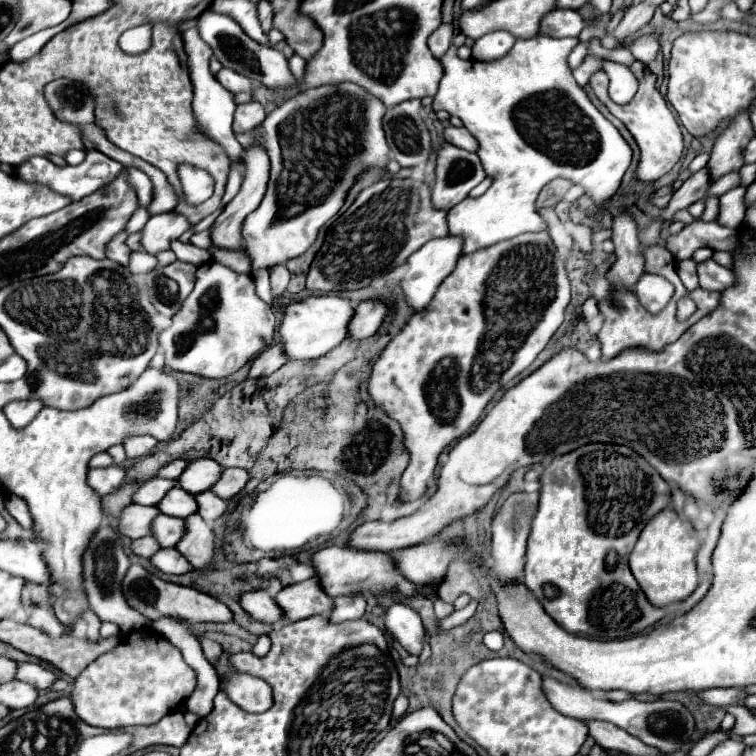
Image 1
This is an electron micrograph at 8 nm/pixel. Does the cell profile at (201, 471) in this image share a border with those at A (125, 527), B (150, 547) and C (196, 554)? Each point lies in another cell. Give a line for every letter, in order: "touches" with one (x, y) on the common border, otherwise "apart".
A: apart
B: apart
C: apart

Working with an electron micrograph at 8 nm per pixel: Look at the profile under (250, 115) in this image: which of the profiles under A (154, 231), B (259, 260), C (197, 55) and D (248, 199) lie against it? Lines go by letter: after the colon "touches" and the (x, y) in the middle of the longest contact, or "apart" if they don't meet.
A: apart
B: touches (253, 126)
C: touches (232, 120)
D: apart

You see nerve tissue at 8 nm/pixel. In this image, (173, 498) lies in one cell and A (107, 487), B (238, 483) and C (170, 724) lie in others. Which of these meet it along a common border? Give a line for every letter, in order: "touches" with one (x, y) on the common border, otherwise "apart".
A: apart
B: apart
C: apart

